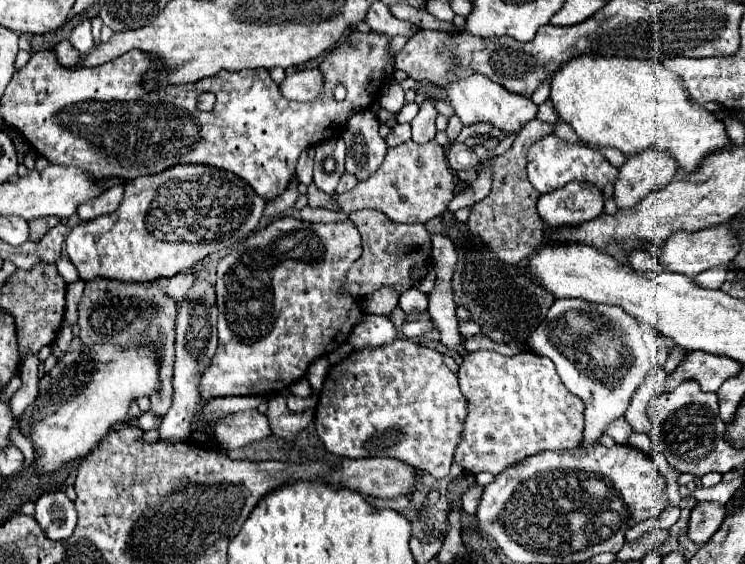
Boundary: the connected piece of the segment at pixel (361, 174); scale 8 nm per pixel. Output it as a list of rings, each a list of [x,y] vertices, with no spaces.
[[[363,109],[347,121],[343,139],[347,145],[345,169],[359,181],[367,179],[381,165],[387,151],[387,143],[379,135],[379,121],[369,109]]]

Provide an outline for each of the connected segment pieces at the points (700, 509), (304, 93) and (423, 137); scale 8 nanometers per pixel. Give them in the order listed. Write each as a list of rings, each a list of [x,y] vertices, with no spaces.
[[[697,503],[689,517],[687,535],[693,543],[703,545],[711,539],[715,529],[719,529],[719,521],[723,521],[727,509],[717,503]]]
[[[303,69],[285,77],[281,91],[293,101],[315,101],[323,95],[323,73],[321,69]]]
[[[425,99],[425,103],[421,105],[417,117],[411,121],[413,127],[413,141],[415,143],[427,143],[431,139],[435,139],[435,117],[437,117],[437,109],[435,109],[435,99]]]

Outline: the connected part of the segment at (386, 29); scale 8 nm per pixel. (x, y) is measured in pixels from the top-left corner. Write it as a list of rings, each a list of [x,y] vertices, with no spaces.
[[[381,1],[371,5],[371,9],[369,9],[367,17],[365,17],[365,23],[371,27],[371,31],[375,31],[379,35],[385,35],[387,39],[393,39],[397,35],[403,35],[403,37],[411,39],[415,35],[415,31],[417,31],[417,25],[393,17],[389,7],[385,7]]]

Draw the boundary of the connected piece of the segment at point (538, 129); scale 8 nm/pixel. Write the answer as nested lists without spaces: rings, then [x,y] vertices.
[[[541,119],[529,121],[513,141],[511,149],[499,157],[493,159],[493,187],[491,193],[473,205],[469,215],[469,227],[471,233],[477,233],[495,253],[501,261],[507,261],[511,265],[519,265],[521,259],[531,255],[545,237],[545,225],[535,209],[535,201],[539,199],[539,191],[529,183],[527,179],[527,149],[537,139],[553,133],[553,127],[549,123],[543,123]]]

